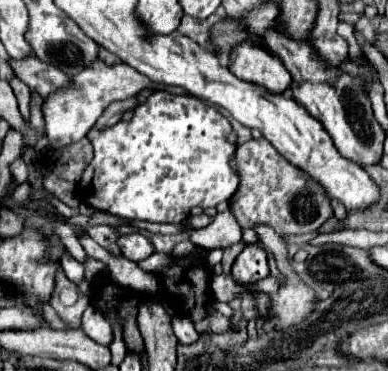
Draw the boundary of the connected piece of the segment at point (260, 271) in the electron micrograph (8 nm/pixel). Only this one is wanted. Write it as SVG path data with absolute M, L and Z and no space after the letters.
M246 246L242 254L236 258L232 264L232 278L238 284L254 284L262 278L266 278L268 272L268 262L266 262L266 252L258 246Z

